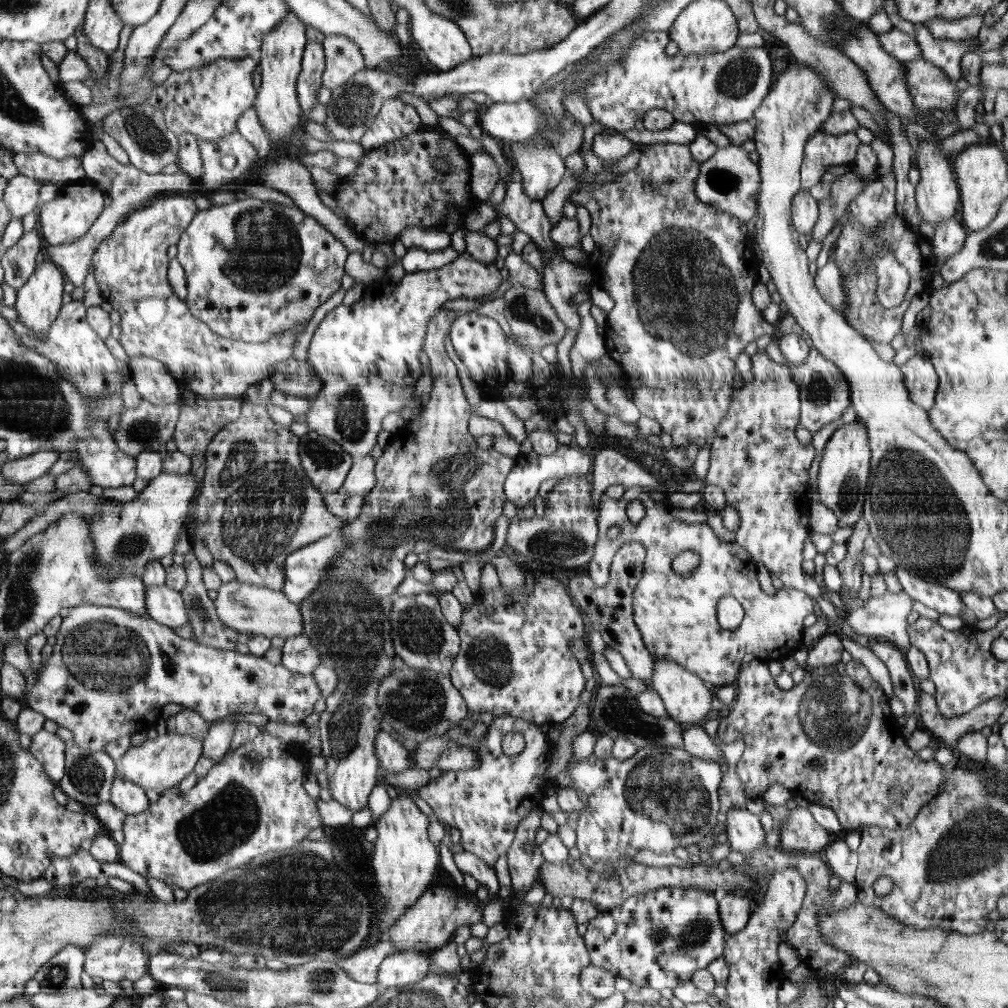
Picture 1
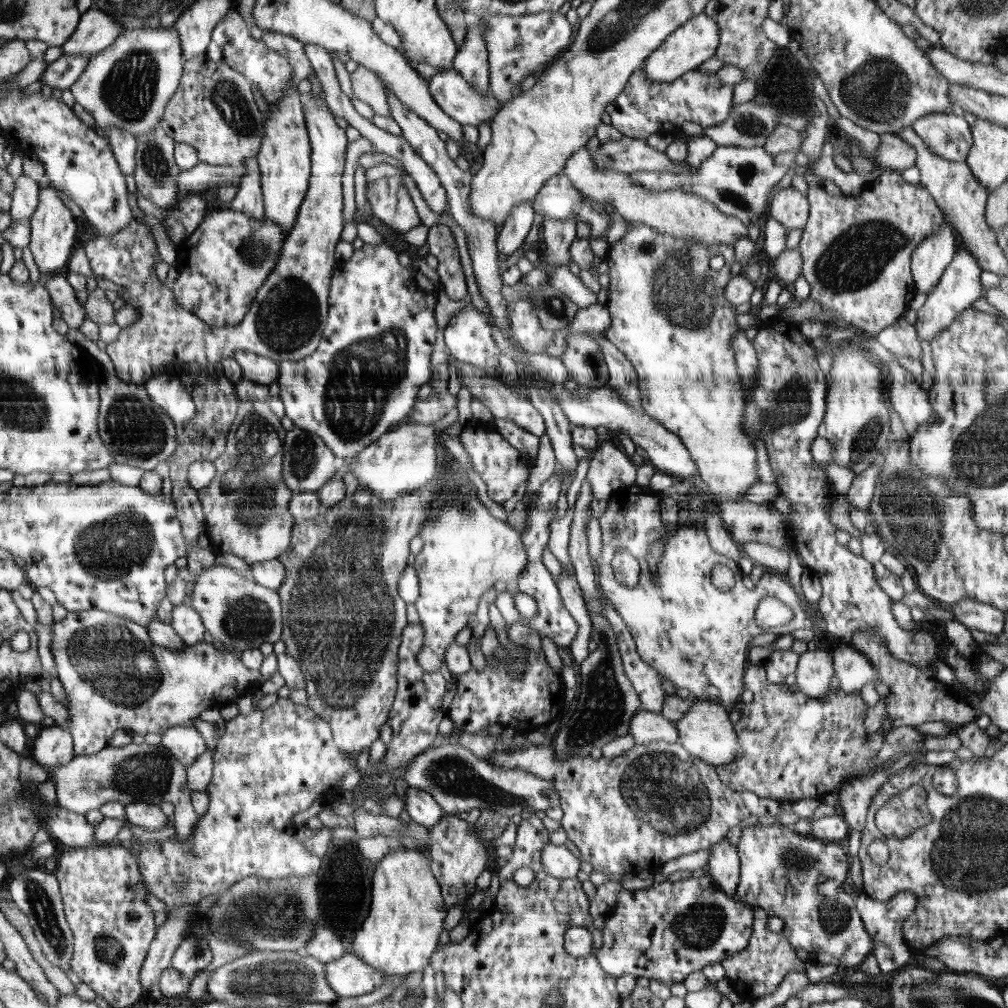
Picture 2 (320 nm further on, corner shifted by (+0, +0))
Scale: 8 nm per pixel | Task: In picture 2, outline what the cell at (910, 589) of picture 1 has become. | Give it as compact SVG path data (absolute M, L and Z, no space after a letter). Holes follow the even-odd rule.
M967 598L947 608L954 613L954 620L969 629L976 628L980 632L999 636L1004 634L1005 612L988 603Z

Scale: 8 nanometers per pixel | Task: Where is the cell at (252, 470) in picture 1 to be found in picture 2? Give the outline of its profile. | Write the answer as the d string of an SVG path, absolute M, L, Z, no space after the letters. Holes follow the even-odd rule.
M239 401L224 452L213 461L215 477L198 493L214 550L224 549L243 559L248 571L254 564L281 557L291 545L297 523L288 511L296 492L283 481L283 442L287 434L280 420L267 402Z

